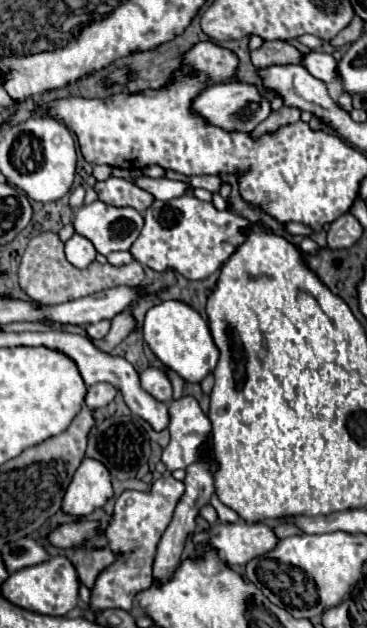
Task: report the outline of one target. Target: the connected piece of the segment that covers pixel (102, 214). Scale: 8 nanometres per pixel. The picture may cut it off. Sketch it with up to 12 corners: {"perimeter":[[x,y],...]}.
{"perimeter":[[100,200],[72,224],[100,254],[128,250],[144,220],[134,208]]}

